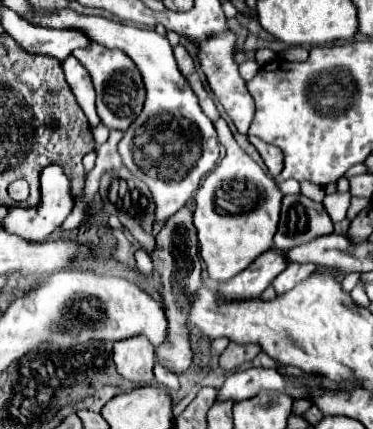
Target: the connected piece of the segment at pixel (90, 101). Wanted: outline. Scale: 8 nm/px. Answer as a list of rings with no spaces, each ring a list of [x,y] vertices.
[[[69,56],[65,62],[61,62],[61,68],[63,68],[63,74],[65,74],[65,80],[71,88],[71,92],[75,94],[77,102],[81,104],[87,120],[89,120],[89,126],[95,128],[101,120],[97,118],[97,110],[95,110],[95,90],[93,90],[93,84],[89,82],[89,74],[87,70],[75,62],[73,56]]]

